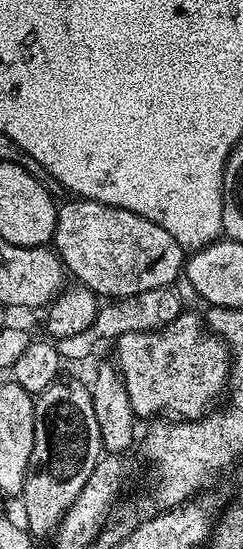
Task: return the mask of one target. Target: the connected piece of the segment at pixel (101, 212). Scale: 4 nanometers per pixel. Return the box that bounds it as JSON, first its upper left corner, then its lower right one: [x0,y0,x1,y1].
[52,199,187,299]

